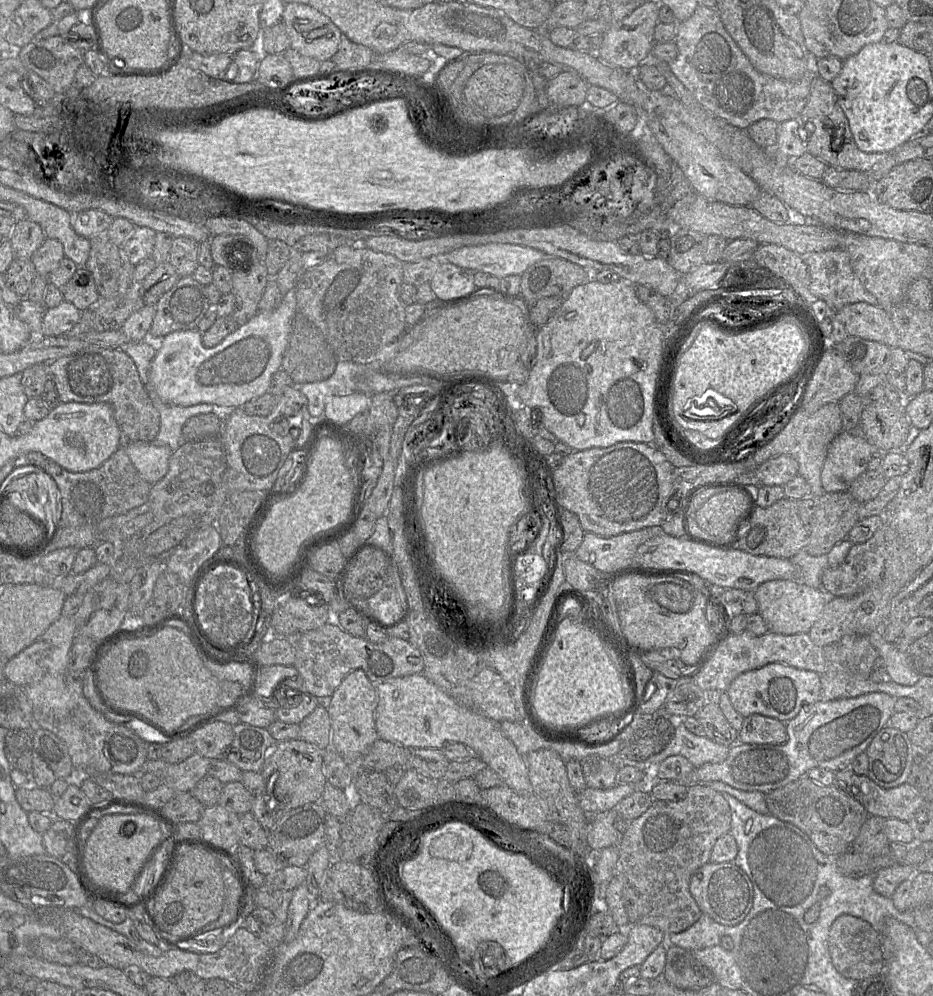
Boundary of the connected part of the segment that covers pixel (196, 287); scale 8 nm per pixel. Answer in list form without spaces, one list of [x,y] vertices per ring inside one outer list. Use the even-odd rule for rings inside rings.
[[[192,276],[181,277],[155,303],[150,338],[160,340],[174,331],[196,330],[209,307],[206,286]]]

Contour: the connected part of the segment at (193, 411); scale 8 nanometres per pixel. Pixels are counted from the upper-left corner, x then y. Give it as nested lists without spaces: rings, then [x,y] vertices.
[[[158,398],[153,400],[154,405],[160,414],[160,430],[151,443],[166,445],[172,452],[182,445],[182,427],[192,416],[213,412],[224,421],[230,416],[234,408],[223,407],[209,403],[199,403],[192,406],[177,406],[160,401]]]

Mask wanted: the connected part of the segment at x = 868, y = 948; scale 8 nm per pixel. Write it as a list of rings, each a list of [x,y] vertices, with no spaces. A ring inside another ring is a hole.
[[[848,914],[838,916],[828,931],[828,950],[834,968],[846,978],[861,980],[883,972],[881,934],[860,918]]]

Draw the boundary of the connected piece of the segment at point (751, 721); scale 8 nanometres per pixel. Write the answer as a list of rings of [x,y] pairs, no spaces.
[[[752,714],[744,718],[737,740],[744,744],[784,744],[787,741],[786,723],[772,717]]]

